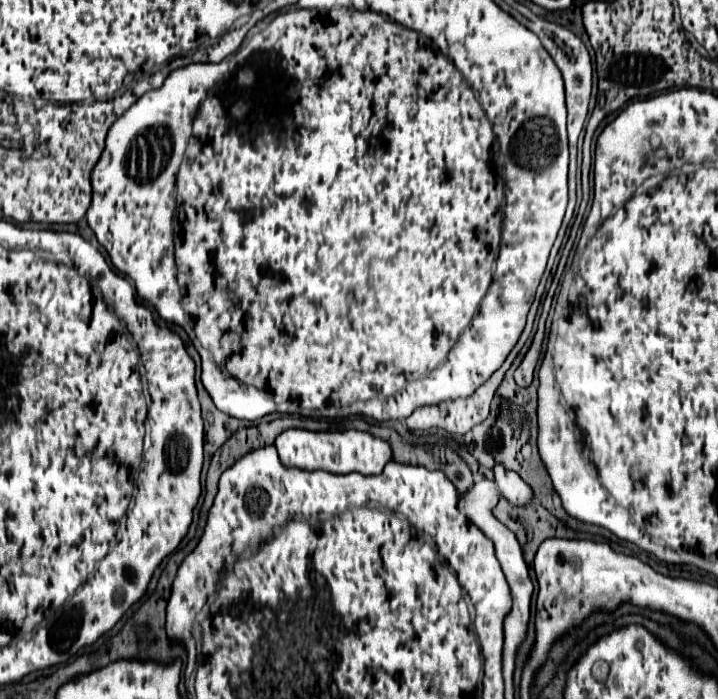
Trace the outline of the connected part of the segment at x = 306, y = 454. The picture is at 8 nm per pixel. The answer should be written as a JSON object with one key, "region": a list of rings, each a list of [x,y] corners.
{"region":[[[288,429],[276,437],[278,457],[284,467],[296,467],[304,471],[328,471],[328,473],[350,473],[358,471],[362,475],[378,475],[384,465],[392,459],[390,443],[372,437],[370,433],[348,429],[348,431],[306,431]]]}

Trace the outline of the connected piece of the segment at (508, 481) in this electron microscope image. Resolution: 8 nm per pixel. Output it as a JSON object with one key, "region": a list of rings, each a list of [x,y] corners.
{"region":[[[496,465],[494,469],[494,477],[496,477],[496,485],[500,487],[500,493],[516,507],[526,507],[534,501],[534,491],[532,487],[522,481],[522,477],[514,471],[504,469],[502,465]]]}

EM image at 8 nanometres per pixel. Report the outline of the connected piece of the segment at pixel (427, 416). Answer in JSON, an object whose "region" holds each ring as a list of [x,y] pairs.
{"region":[[[512,355],[506,359],[506,363],[484,383],[480,385],[470,397],[466,399],[456,399],[456,401],[450,401],[450,403],[440,403],[440,405],[434,405],[434,407],[424,407],[424,409],[416,409],[416,413],[412,413],[404,425],[410,429],[410,431],[428,431],[428,429],[442,429],[450,435],[466,435],[472,427],[476,427],[478,423],[482,423],[486,417],[488,417],[488,409],[490,409],[490,403],[492,403],[492,397],[498,389],[498,385],[502,383],[508,367],[512,363]]]}

